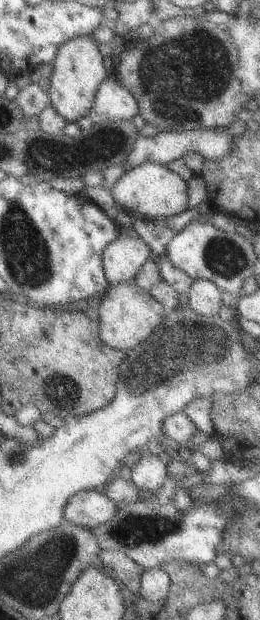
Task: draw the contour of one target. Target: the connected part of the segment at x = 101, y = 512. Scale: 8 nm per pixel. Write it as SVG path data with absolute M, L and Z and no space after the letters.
M103 489L86 490L68 500L63 521L67 520L81 527L96 527L111 520L118 510L116 502Z

